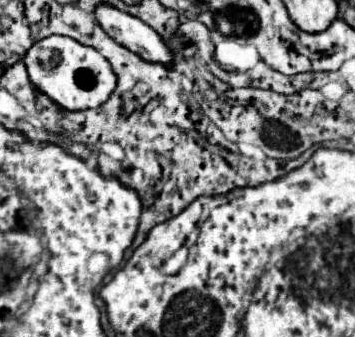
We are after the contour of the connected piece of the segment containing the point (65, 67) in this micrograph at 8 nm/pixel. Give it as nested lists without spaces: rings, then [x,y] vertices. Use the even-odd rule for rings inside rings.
[[[49,35],[33,43],[25,53],[23,63],[31,85],[65,111],[97,109],[109,99],[111,91],[115,89],[115,73],[111,71],[107,59],[103,59],[95,49],[81,45],[71,37]]]

